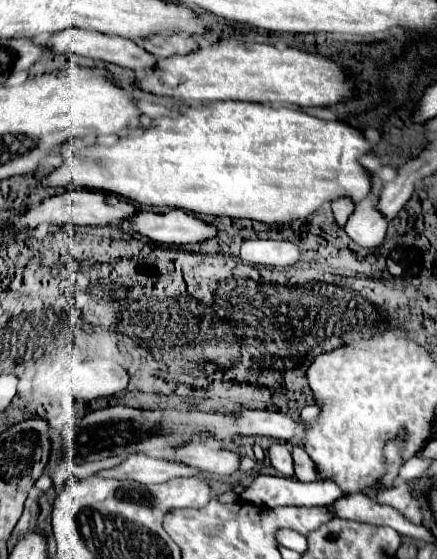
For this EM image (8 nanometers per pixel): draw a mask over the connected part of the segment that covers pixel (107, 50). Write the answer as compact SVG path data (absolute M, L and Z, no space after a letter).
M68 28L62 30L58 34L54 34L48 40L48 46L56 52L64 52L64 54L76 54L76 56L86 56L92 60L104 60L104 62L112 62L124 68L130 68L134 72L148 72L158 64L156 56L150 56L142 46L138 46L136 42L128 40L128 38L118 38L118 36L108 36L102 32L92 32L92 30L78 30L78 28Z

